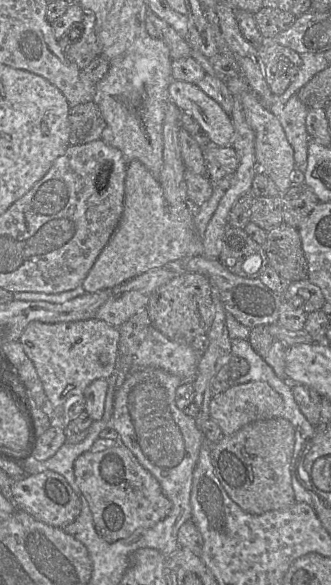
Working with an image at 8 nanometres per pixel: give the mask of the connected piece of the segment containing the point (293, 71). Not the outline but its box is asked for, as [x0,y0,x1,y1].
[257,39,301,96]

